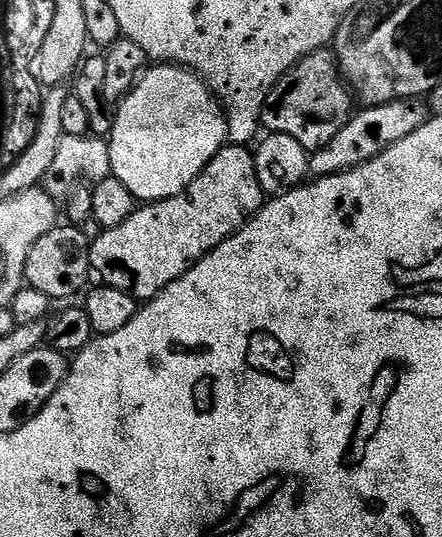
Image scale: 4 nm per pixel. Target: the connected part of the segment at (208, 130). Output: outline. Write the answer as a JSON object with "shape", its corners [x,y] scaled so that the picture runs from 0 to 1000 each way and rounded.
{"shape":[[[357,117],[330,132],[328,140],[310,151],[310,158],[296,168],[296,175],[287,175],[262,203],[256,220],[256,248],[242,255],[249,279],[249,309],[253,313],[251,328],[267,333],[269,339],[278,339],[278,345],[287,346],[287,354],[312,374],[344,376],[351,372],[376,372],[396,361],[405,361],[423,346],[432,346],[432,339],[441,339],[441,331],[464,315],[468,302],[477,302],[477,294],[486,294],[486,287],[495,287],[495,279],[511,274],[516,257],[518,236],[509,225],[509,205],[502,201],[498,186],[473,166],[473,158],[446,136],[428,132],[425,127],[412,127],[396,119]]]}

